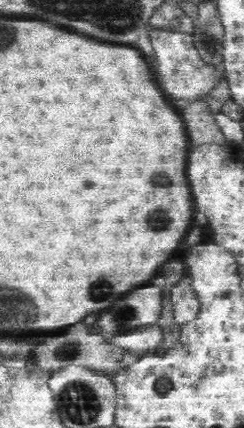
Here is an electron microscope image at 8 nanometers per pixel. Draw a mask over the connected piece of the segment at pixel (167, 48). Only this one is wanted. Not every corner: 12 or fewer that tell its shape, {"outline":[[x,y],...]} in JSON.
{"outline":[[150,29],[162,88],[197,100],[220,78],[190,35]]}

